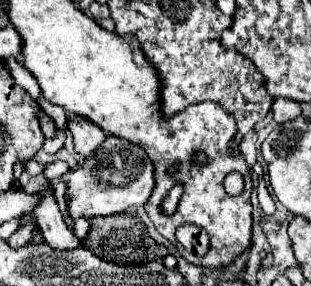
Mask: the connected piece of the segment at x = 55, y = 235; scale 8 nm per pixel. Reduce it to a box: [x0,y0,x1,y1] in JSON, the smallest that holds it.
[34,182,80,250]

